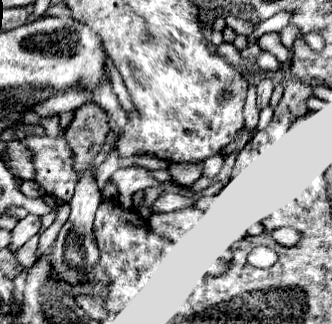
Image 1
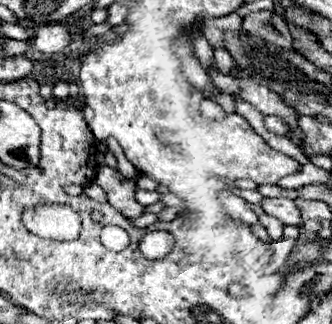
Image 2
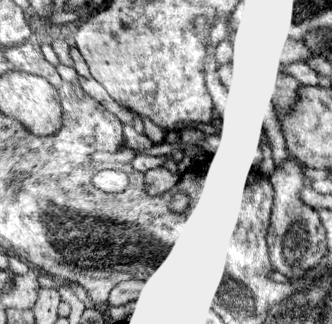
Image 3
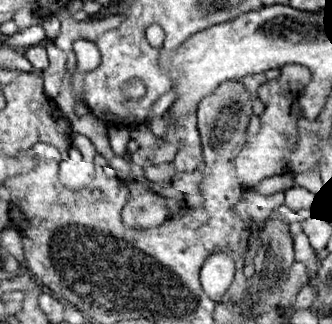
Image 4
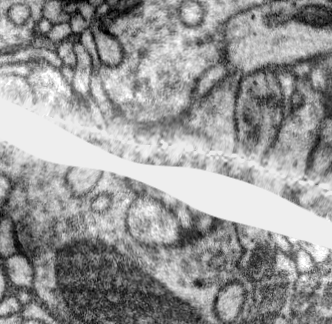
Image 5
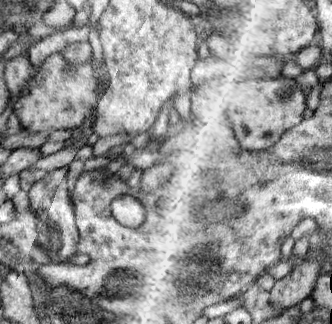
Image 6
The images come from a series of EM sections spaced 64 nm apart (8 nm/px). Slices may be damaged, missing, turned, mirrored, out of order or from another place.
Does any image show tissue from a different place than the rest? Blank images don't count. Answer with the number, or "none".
none

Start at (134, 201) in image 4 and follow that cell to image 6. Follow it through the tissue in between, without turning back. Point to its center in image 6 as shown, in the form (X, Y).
(155, 176)

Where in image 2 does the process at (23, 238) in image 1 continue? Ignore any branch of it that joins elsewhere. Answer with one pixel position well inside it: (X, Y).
(285, 210)

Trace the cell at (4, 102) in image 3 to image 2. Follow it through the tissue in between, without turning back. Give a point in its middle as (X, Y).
(1, 126)

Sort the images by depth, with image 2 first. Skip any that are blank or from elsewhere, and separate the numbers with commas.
2, 6, 3, 1, 5, 4

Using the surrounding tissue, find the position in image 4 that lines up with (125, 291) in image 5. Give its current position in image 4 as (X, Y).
(121, 267)

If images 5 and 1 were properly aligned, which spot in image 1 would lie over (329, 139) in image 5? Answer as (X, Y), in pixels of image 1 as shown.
(11, 159)

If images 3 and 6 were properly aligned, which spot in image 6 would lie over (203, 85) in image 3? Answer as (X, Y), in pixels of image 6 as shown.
(104, 58)

